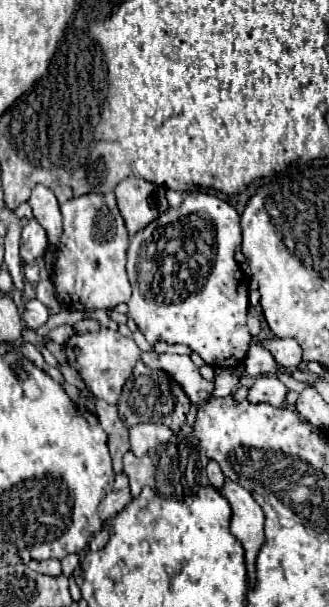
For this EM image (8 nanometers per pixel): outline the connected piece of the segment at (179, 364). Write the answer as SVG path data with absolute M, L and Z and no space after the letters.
M145 351L141 353L141 361L151 369L171 373L173 379L185 389L185 393L189 393L191 403L201 405L203 401L207 401L207 397L211 397L213 383L205 381L199 375L199 367L191 361L189 355L169 355L169 353L159 355L155 351Z

